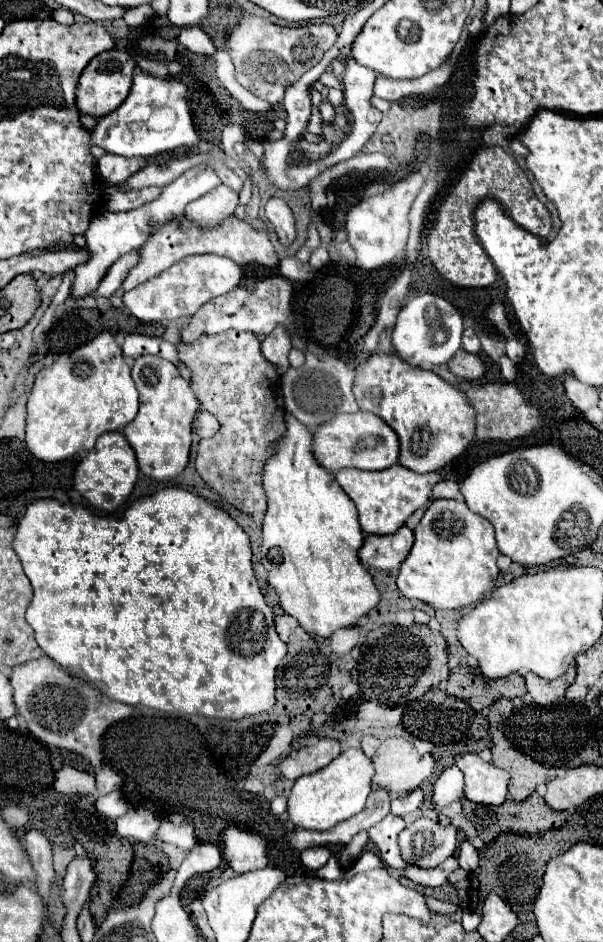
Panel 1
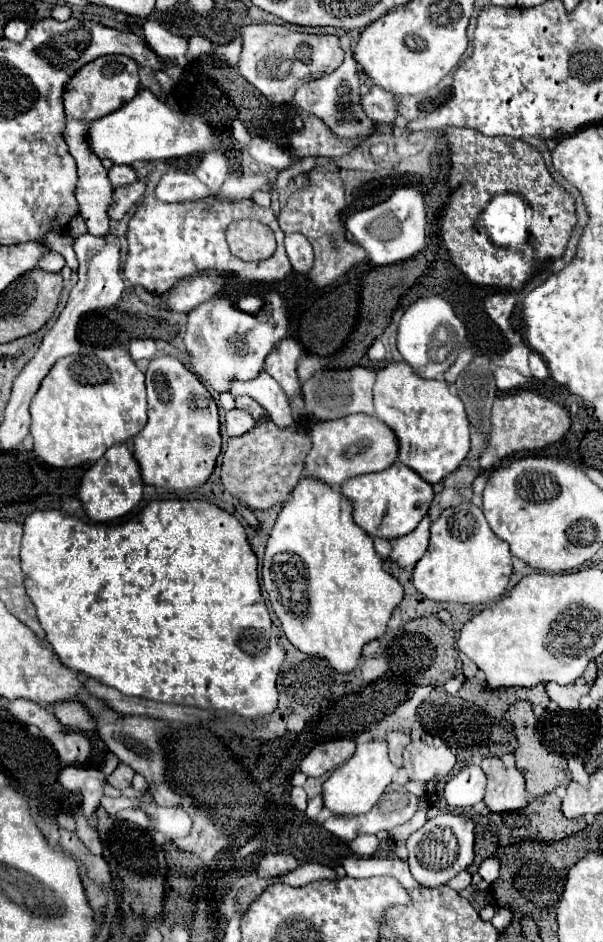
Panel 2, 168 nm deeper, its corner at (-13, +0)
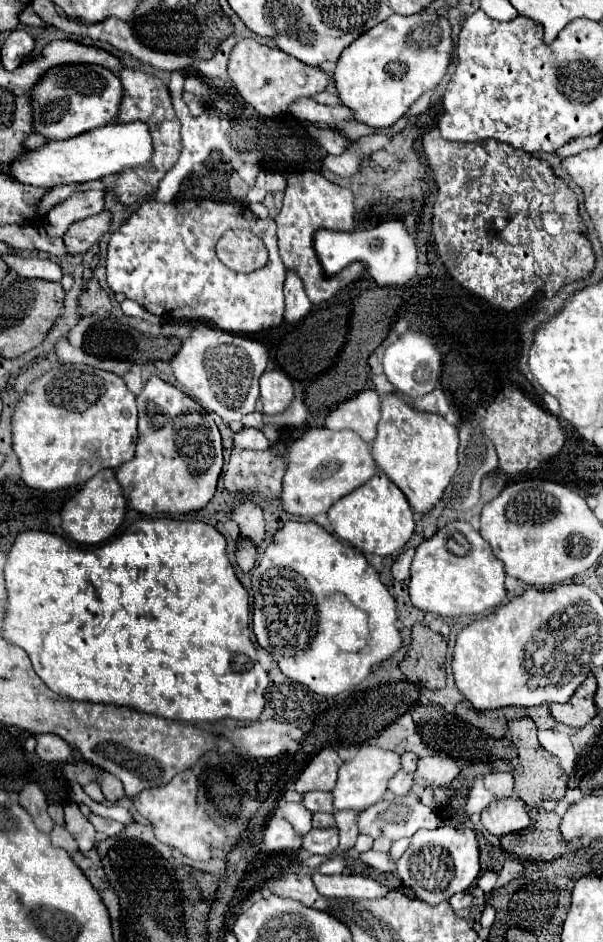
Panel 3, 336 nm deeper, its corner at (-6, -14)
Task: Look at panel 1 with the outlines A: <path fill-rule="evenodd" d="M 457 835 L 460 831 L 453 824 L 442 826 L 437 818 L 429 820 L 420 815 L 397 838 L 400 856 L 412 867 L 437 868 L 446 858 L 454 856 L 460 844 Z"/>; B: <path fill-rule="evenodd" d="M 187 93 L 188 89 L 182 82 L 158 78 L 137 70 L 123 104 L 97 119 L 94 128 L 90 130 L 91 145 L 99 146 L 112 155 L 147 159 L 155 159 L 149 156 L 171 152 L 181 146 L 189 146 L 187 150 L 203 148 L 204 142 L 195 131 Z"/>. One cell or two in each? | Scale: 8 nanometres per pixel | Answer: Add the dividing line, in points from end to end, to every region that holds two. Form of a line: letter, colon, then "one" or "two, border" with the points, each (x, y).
A: one
B: one

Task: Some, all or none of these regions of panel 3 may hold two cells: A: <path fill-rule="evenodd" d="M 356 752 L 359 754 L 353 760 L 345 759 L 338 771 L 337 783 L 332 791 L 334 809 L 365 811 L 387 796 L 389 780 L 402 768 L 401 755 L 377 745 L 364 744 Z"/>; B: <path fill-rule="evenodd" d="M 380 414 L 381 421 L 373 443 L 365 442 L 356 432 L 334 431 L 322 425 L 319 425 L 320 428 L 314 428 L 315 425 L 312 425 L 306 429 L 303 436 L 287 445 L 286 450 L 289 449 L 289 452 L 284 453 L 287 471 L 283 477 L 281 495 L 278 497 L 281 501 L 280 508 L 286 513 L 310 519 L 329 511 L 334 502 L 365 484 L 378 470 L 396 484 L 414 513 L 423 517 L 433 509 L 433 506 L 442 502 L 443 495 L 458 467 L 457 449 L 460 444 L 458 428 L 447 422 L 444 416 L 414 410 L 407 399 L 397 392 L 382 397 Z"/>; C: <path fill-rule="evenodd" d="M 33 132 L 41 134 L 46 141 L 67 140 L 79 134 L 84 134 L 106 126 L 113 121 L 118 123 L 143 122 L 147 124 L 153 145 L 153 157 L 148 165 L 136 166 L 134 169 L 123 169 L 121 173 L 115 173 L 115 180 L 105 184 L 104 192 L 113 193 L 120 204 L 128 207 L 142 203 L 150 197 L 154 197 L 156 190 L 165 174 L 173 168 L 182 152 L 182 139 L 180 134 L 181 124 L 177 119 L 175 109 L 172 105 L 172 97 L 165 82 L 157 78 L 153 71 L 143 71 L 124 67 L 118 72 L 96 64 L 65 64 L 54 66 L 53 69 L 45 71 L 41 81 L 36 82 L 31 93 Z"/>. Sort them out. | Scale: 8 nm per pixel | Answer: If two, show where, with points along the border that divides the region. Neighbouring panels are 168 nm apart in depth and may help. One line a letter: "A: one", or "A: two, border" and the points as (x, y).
A: one
B: two, border (370, 443), (370, 453), (379, 469)
C: two, border (117, 72), (122, 94), (114, 117), (115, 120)

